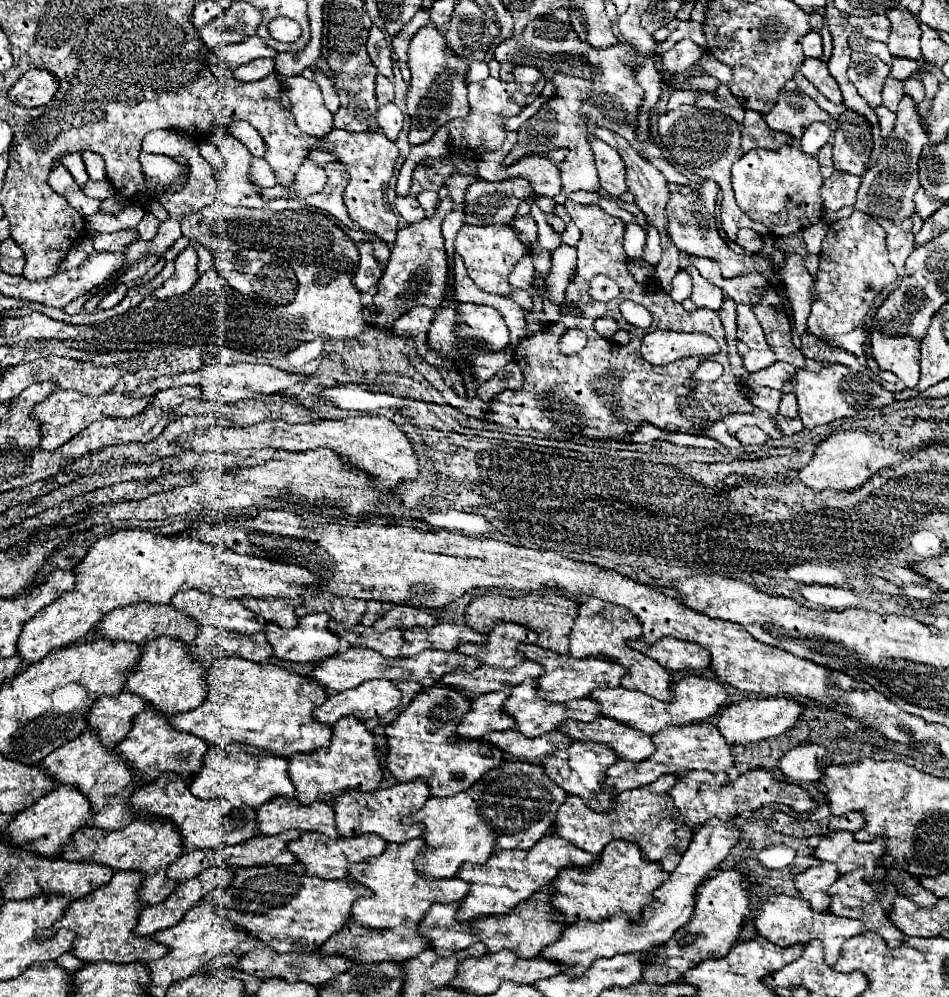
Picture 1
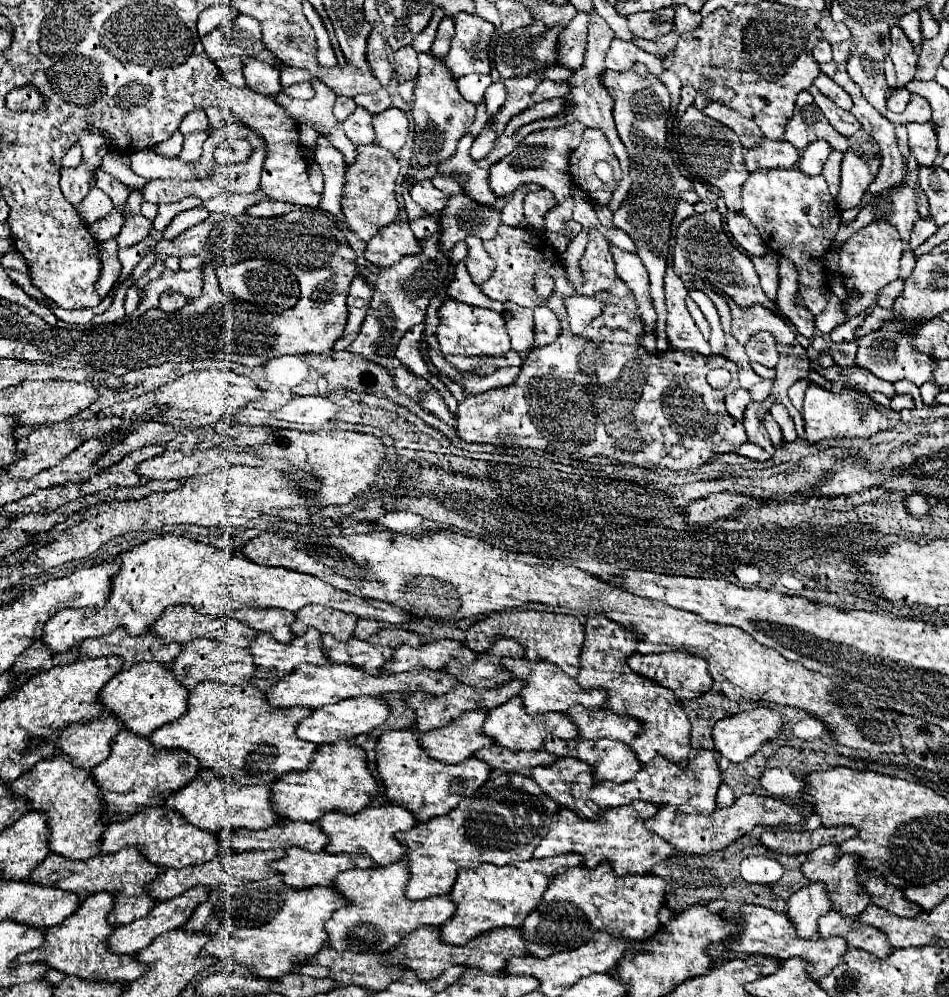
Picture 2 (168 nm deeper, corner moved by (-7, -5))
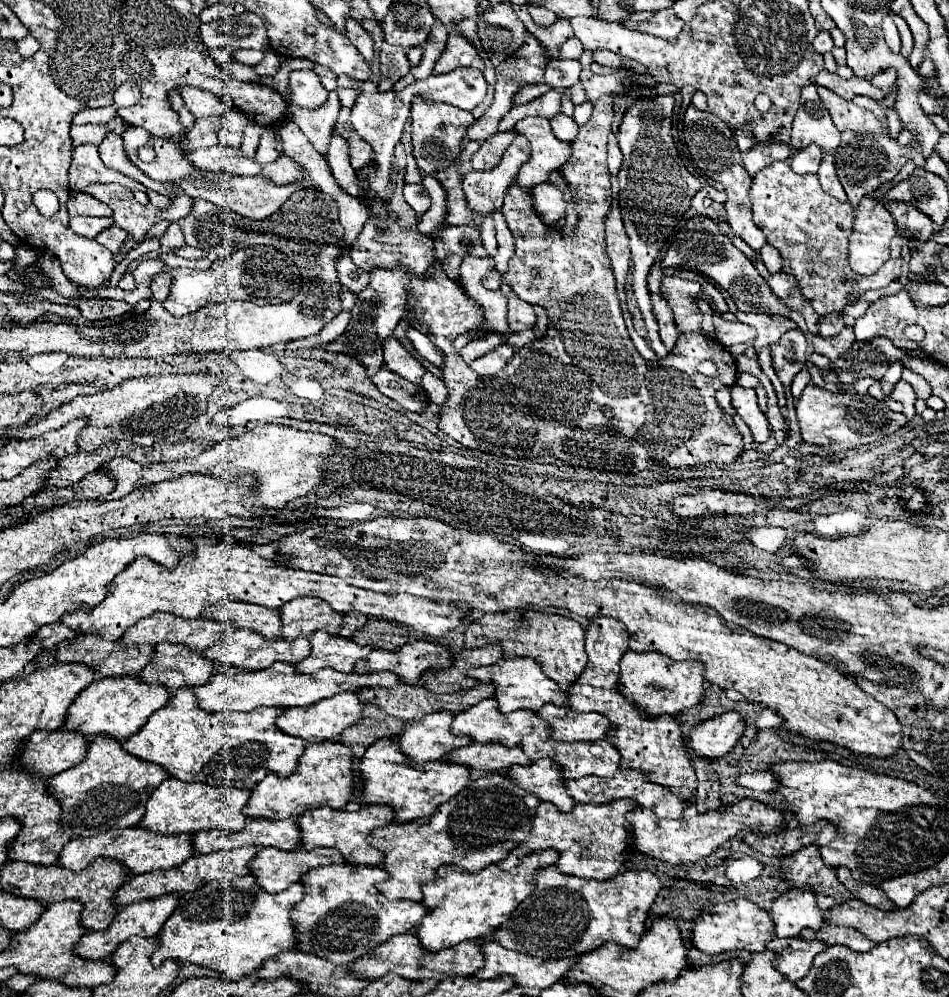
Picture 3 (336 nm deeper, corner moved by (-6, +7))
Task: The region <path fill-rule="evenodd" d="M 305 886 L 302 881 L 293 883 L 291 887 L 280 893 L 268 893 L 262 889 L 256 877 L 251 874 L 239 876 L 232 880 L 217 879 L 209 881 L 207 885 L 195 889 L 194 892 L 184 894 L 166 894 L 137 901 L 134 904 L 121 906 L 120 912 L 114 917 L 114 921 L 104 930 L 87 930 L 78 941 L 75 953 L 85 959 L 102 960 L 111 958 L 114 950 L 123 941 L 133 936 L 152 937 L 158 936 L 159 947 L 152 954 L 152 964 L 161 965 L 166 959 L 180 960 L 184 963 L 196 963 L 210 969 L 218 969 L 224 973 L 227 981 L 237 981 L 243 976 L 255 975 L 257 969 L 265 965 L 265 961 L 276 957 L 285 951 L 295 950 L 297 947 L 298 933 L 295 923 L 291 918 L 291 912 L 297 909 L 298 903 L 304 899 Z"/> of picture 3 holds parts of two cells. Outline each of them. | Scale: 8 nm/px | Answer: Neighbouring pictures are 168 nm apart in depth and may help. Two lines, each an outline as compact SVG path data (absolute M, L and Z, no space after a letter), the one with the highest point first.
M251 874L232 880L209 881L207 885L195 889L194 892L181 894L176 910L170 914L160 934L157 935L160 945L152 954L152 964L161 965L166 959L180 960L184 963L192 961L196 965L218 969L220 973L224 973L223 979L227 981L237 981L243 976L255 975L257 969L265 965L266 960L297 947L298 933L291 912L297 909L304 896L305 886L301 880L280 893L268 893L258 885L256 877Z
M166 894L165 896L154 897L154 899L146 899L137 901L134 904L121 906L120 912L114 917L114 921L104 930L91 931L87 930L78 941L75 953L85 957L85 959L102 960L111 958L114 950L123 941L133 936L152 937L160 934L164 923L174 913L178 906L178 899L181 894Z

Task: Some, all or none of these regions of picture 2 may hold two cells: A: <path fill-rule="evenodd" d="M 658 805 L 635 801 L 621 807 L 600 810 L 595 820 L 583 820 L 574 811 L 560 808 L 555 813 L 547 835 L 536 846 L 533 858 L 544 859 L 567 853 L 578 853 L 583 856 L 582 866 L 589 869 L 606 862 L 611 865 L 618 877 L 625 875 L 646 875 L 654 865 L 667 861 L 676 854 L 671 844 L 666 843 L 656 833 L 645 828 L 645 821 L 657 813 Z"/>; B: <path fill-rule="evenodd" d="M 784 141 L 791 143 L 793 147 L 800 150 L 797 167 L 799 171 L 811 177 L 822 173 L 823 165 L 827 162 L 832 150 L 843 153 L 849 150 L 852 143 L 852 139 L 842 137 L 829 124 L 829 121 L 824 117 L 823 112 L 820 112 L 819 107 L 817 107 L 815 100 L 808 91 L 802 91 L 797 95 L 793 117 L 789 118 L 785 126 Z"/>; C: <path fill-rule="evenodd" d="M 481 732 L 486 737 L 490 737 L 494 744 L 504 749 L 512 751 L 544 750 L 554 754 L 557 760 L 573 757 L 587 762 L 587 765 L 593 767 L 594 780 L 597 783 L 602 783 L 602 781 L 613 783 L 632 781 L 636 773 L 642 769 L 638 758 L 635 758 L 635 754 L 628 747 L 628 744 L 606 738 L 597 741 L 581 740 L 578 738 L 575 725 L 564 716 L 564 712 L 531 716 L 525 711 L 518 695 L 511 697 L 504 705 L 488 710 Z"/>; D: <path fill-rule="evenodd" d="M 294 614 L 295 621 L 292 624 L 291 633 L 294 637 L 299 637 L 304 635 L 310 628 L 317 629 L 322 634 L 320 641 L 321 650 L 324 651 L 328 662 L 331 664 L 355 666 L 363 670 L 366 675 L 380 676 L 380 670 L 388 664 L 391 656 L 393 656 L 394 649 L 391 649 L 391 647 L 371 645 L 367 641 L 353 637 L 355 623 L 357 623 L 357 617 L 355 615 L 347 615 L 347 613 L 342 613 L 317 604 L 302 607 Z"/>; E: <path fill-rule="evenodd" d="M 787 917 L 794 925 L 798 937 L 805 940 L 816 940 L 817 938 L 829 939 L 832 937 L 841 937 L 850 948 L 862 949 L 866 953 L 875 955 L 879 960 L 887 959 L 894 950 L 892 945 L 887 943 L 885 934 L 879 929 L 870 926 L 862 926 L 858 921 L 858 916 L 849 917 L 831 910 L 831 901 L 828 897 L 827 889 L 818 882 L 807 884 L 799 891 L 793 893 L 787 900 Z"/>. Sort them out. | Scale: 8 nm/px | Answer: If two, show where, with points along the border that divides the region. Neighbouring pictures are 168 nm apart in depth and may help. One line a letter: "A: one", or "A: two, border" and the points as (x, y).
A: one
B: two, border (800, 150), (814, 140), (819, 139), (823, 139), (831, 150)
C: two, border (577, 738), (563, 739), (549, 735), (543, 741), (542, 749)
D: two, border (322, 634), (329, 633), (341, 641), (352, 636)
E: two, border (830, 910), (817, 920), (818, 937)

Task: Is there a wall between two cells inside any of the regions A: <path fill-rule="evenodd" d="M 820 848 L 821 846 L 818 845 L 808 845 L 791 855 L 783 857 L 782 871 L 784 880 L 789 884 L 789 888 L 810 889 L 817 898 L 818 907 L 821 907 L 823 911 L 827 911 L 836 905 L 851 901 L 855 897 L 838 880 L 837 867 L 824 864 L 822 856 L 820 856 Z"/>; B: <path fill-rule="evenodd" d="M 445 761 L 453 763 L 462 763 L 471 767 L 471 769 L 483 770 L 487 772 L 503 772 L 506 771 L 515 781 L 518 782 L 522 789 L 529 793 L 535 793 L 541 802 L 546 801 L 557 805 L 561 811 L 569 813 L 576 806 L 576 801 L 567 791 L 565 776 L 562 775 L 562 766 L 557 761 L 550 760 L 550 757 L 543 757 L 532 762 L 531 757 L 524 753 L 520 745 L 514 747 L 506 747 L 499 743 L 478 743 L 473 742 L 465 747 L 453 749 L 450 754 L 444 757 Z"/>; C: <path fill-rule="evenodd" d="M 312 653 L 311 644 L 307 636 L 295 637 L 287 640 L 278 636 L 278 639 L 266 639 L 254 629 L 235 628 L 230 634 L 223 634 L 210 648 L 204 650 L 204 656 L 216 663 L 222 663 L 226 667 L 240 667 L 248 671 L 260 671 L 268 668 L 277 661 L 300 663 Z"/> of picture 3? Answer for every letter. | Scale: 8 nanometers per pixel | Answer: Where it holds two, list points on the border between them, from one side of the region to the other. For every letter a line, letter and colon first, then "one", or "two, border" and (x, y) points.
A: one
B: two, border (533, 762), (524, 765), (515, 763), (505, 770)
C: one

